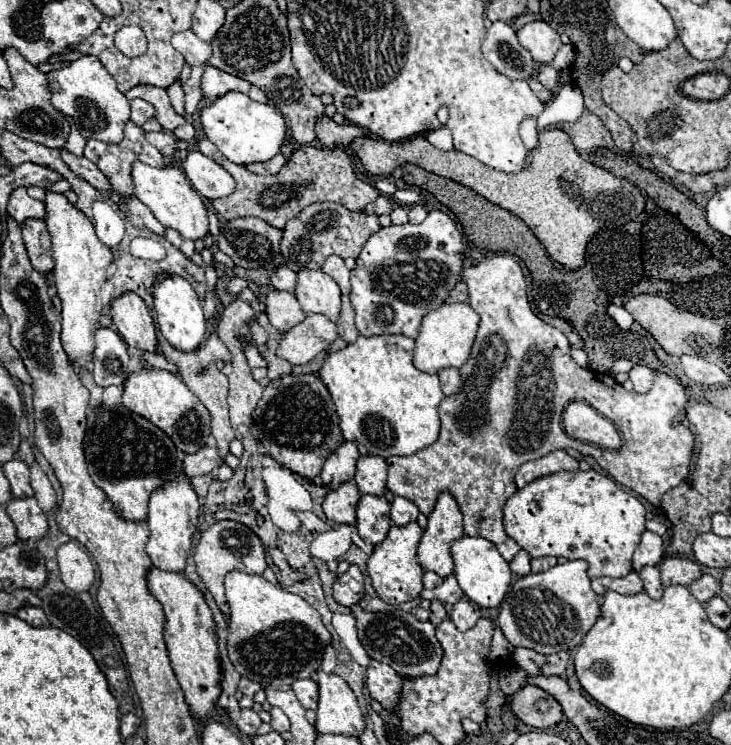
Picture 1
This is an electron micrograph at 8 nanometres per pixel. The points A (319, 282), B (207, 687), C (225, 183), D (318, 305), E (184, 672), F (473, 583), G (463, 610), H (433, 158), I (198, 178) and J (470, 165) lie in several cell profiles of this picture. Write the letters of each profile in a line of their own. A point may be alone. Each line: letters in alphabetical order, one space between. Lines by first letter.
A D
B E
C I
F
G
H J

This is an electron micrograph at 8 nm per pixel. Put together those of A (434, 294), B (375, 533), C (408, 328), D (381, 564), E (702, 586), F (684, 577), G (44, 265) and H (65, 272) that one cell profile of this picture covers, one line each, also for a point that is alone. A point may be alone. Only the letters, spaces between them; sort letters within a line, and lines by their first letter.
A C
B
D
E
F
G
H

